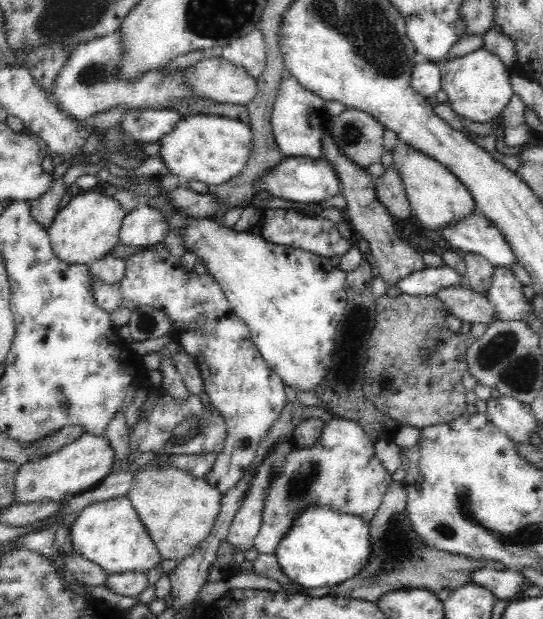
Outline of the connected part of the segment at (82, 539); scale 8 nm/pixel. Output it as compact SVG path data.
M126 496L87 506L68 528L74 553L97 564L105 573L144 572L159 565L161 557L149 533Z

